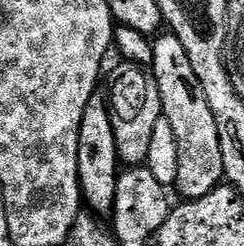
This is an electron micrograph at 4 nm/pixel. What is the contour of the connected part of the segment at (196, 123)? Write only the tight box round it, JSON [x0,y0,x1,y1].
[150,33,224,200]

